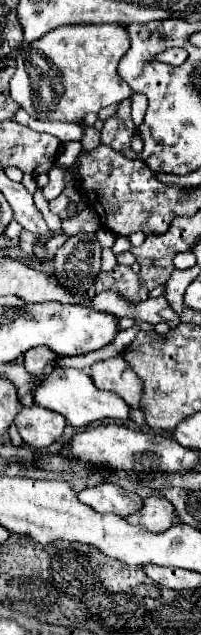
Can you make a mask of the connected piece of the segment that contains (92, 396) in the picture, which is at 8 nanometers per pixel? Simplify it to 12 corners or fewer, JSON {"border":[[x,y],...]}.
{"border":[[55,368],[33,392],[75,428],[127,420],[129,406],[87,372]]}

